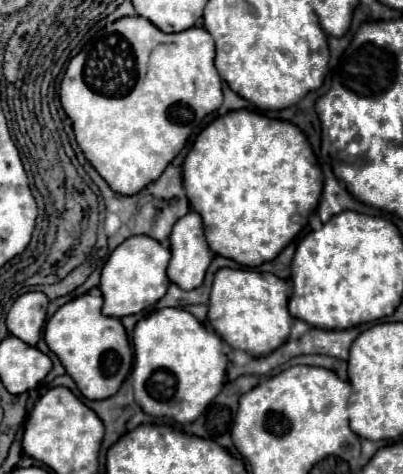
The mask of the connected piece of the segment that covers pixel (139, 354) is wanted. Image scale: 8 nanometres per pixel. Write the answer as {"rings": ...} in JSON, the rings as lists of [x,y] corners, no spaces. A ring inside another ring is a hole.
{"rings":[[[163,307],[139,319],[133,331],[133,349],[133,393],[147,415],[193,423],[225,383],[227,357],[223,353],[223,339],[205,329],[203,323],[185,309]]]}

